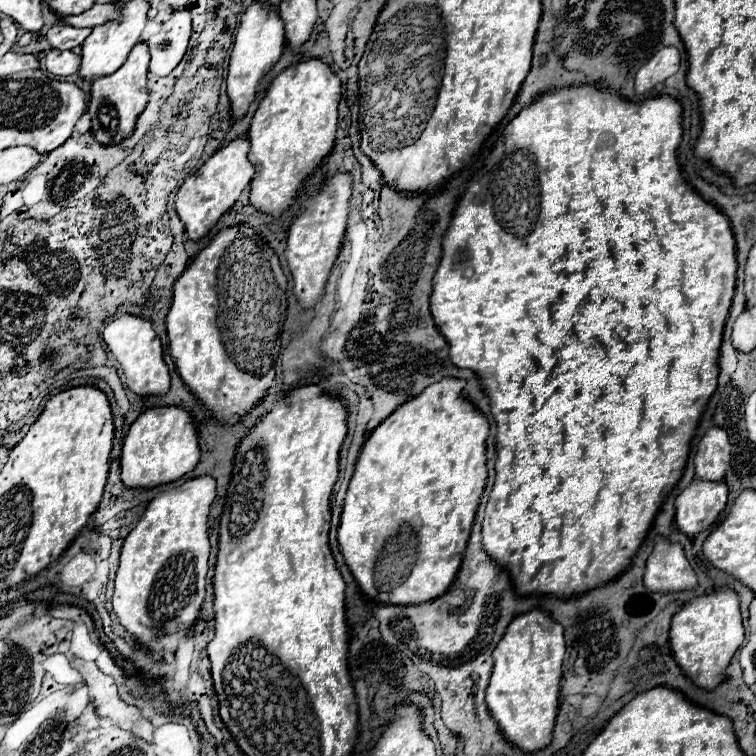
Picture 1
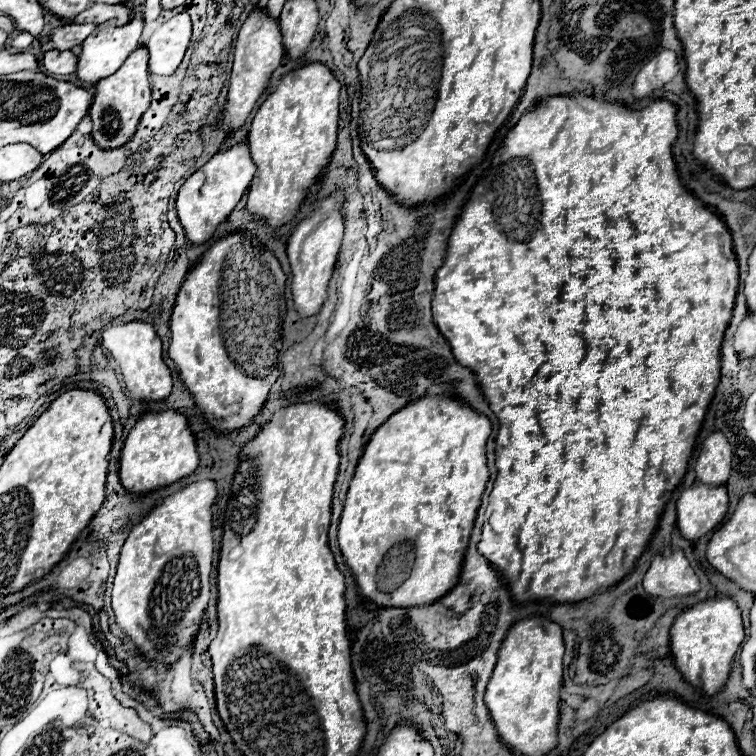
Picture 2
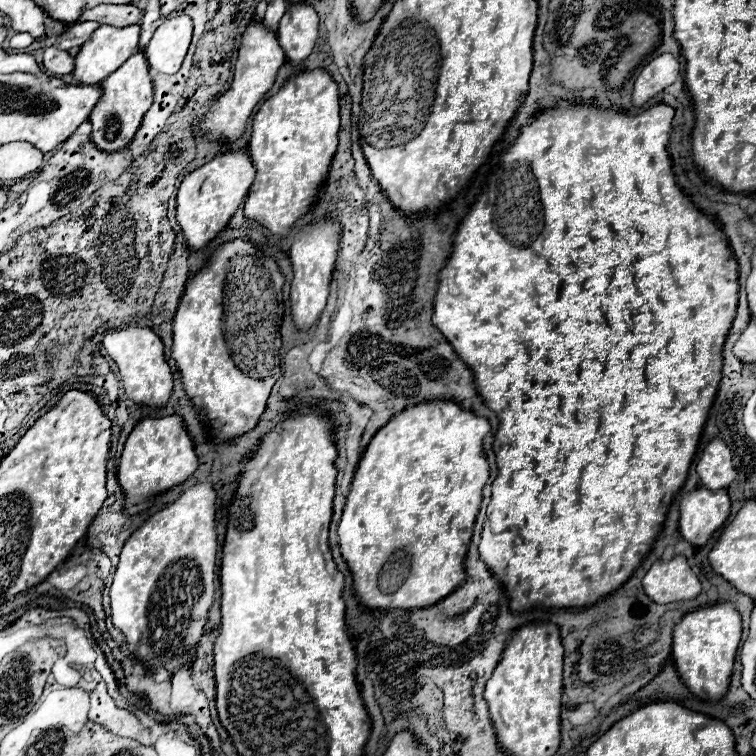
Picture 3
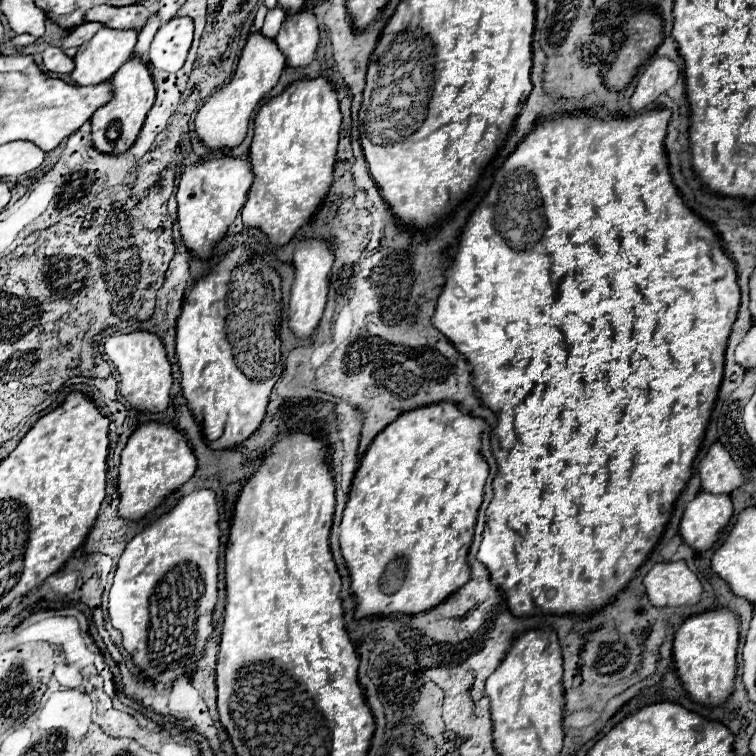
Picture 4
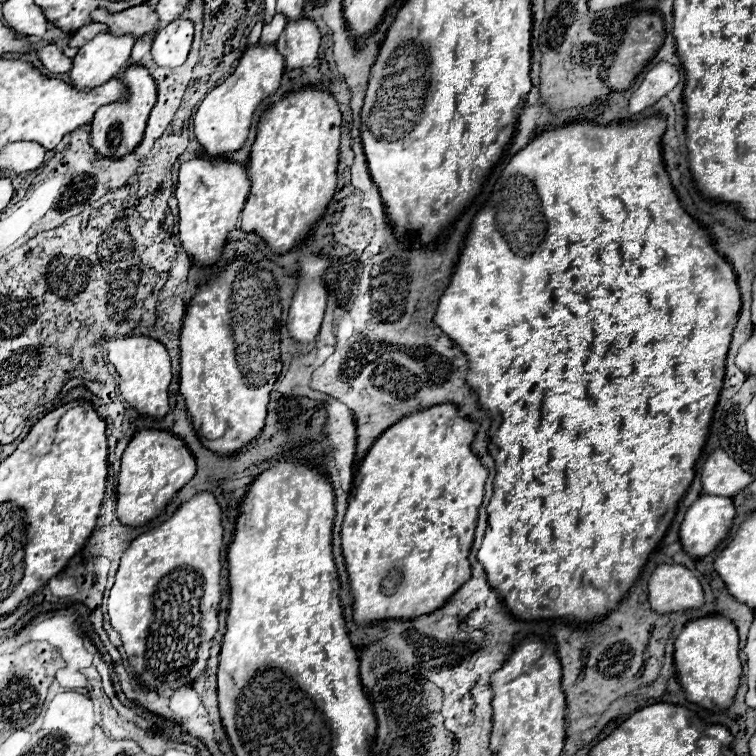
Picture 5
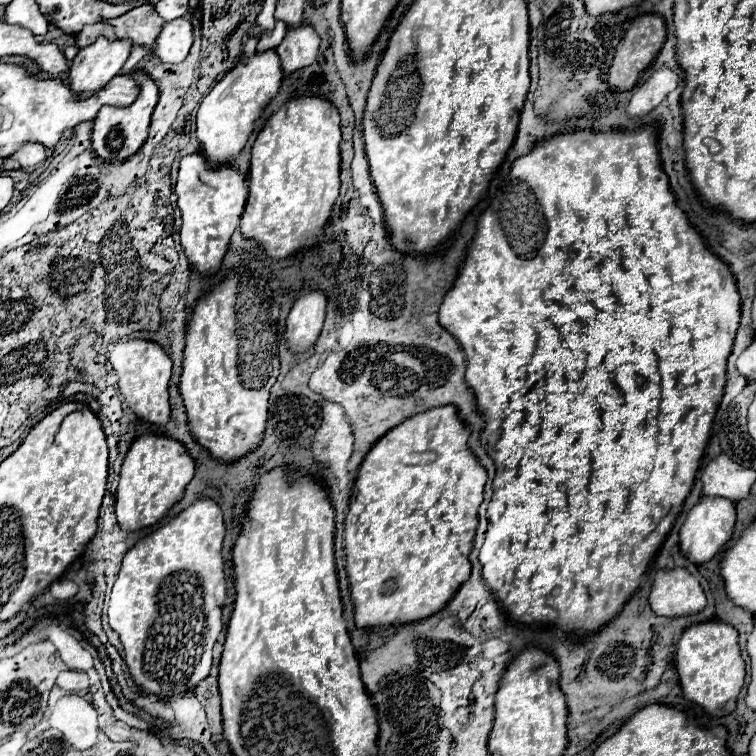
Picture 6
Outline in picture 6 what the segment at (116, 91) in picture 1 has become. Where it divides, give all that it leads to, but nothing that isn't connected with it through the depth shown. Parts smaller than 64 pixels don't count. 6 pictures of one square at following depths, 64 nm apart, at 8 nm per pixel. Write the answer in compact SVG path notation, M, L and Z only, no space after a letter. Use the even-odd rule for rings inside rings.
M132 72L130 74L140 88L138 98L126 106L126 108L116 108L116 106L102 106L100 112L94 118L94 130L92 130L92 146L100 158L106 162L122 162L130 158L132 154L138 152L138 148L146 142L148 138L148 124L154 112L154 106L158 102L158 88L152 82L152 78L146 72Z

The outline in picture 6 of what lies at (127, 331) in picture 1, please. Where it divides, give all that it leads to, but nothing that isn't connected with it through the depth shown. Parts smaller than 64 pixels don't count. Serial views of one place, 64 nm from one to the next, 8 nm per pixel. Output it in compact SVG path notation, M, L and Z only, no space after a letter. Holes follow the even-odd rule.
M120 340L110 344L108 360L118 374L120 392L130 406L130 410L146 422L152 424L166 424L170 418L170 404L168 404L168 382L172 372L172 360L166 350L148 340Z

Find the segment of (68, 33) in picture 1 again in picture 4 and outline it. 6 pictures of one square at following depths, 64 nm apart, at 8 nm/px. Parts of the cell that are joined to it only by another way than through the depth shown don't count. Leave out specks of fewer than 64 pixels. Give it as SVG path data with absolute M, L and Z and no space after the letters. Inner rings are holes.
M84 22L76 28L70 30L70 34L62 40L62 48L72 48L72 46L80 46L84 42L90 40L90 36L94 36L98 30L102 28L102 22Z

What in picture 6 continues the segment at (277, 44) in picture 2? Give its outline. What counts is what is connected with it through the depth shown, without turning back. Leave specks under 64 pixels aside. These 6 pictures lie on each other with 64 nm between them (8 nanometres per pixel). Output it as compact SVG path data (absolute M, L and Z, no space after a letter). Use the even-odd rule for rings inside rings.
M266 50L266 52L256 52L254 56L246 58L246 62L238 62L214 88L210 94L204 96L204 100L200 102L198 114L196 114L196 138L202 144L202 152L208 158L208 166L216 168L222 164L228 164L234 160L234 156L238 156L242 152L242 148L248 142L248 136L254 128L254 122L260 118L262 108L276 96L278 88L282 84L282 66L278 60L278 54L274 50Z

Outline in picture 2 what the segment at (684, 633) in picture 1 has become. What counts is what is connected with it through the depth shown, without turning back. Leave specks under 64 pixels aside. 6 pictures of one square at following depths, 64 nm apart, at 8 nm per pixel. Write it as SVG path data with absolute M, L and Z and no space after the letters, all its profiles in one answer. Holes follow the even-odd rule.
M718 594L716 598L702 600L686 608L670 630L670 646L676 668L682 672L684 680L700 688L704 694L716 694L728 680L730 664L744 640L742 616L736 602L730 596Z

